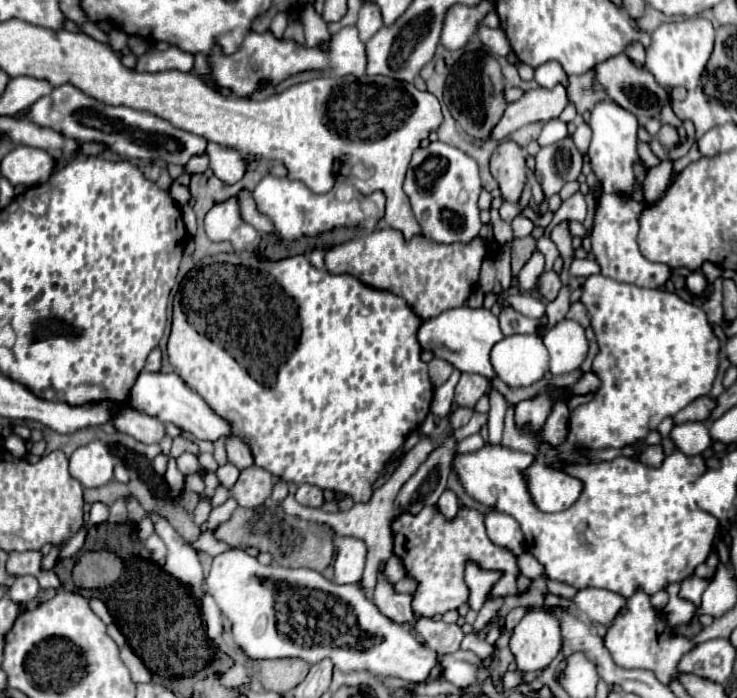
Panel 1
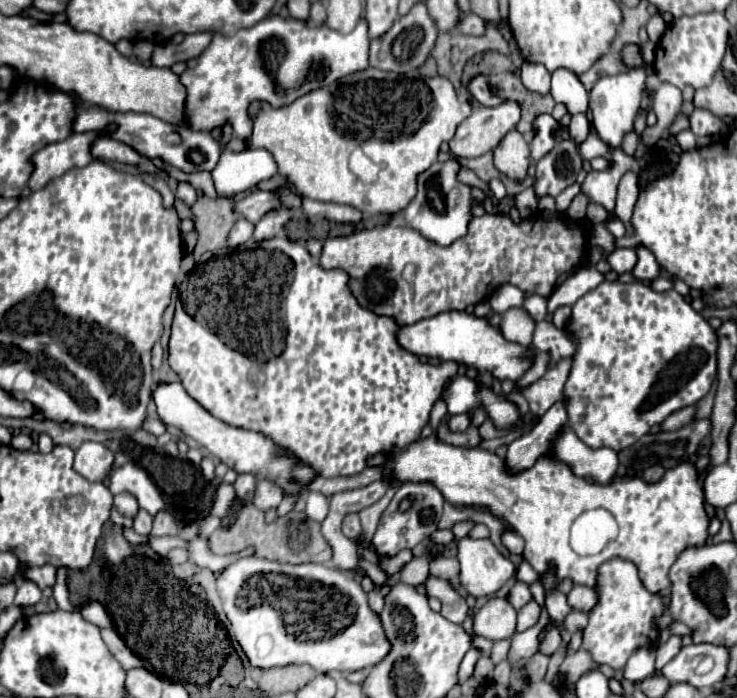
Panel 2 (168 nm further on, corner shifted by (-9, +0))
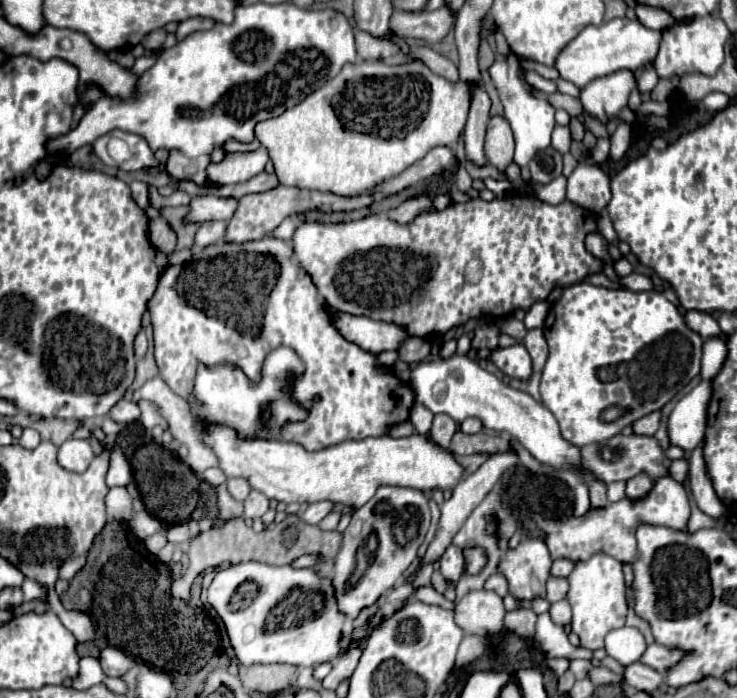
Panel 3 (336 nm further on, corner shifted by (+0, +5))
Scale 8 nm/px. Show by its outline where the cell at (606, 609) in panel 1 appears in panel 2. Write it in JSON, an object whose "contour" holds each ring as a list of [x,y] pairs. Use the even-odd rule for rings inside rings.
{"contour":[[[573,586],[573,590],[567,594],[567,602],[571,608],[589,612],[597,602],[597,594],[589,586]]]}

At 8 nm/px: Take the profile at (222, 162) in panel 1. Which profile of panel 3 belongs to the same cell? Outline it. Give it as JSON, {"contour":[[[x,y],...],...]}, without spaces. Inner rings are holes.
{"contour":[[[258,147],[256,151],[246,153],[226,153],[220,163],[208,165],[208,181],[230,185],[230,183],[242,183],[248,181],[252,175],[258,175],[264,171],[264,165],[269,161],[268,151],[264,147]]]}

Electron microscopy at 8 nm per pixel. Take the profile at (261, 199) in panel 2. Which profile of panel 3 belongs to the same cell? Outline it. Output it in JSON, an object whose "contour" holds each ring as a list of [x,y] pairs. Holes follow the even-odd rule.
{"contour":[[[192,197],[188,221],[210,221],[210,219],[232,219],[238,207],[238,199],[224,199],[224,197]]]}

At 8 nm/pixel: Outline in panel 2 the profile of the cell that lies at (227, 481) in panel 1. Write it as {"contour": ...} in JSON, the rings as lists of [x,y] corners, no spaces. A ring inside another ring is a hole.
{"contour":[[[239,474],[237,480],[235,480],[235,484],[233,484],[237,498],[243,500],[243,502],[251,502],[253,500],[255,484],[257,484],[257,478],[253,474]]]}

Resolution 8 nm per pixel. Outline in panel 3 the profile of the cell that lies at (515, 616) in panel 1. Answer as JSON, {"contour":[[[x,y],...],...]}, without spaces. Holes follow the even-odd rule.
{"contour":[[[496,573],[496,575],[492,575],[492,577],[486,581],[484,589],[492,589],[492,591],[496,591],[500,597],[506,597],[506,595],[508,595],[508,581],[506,581],[506,577],[504,577],[502,573]]]}

